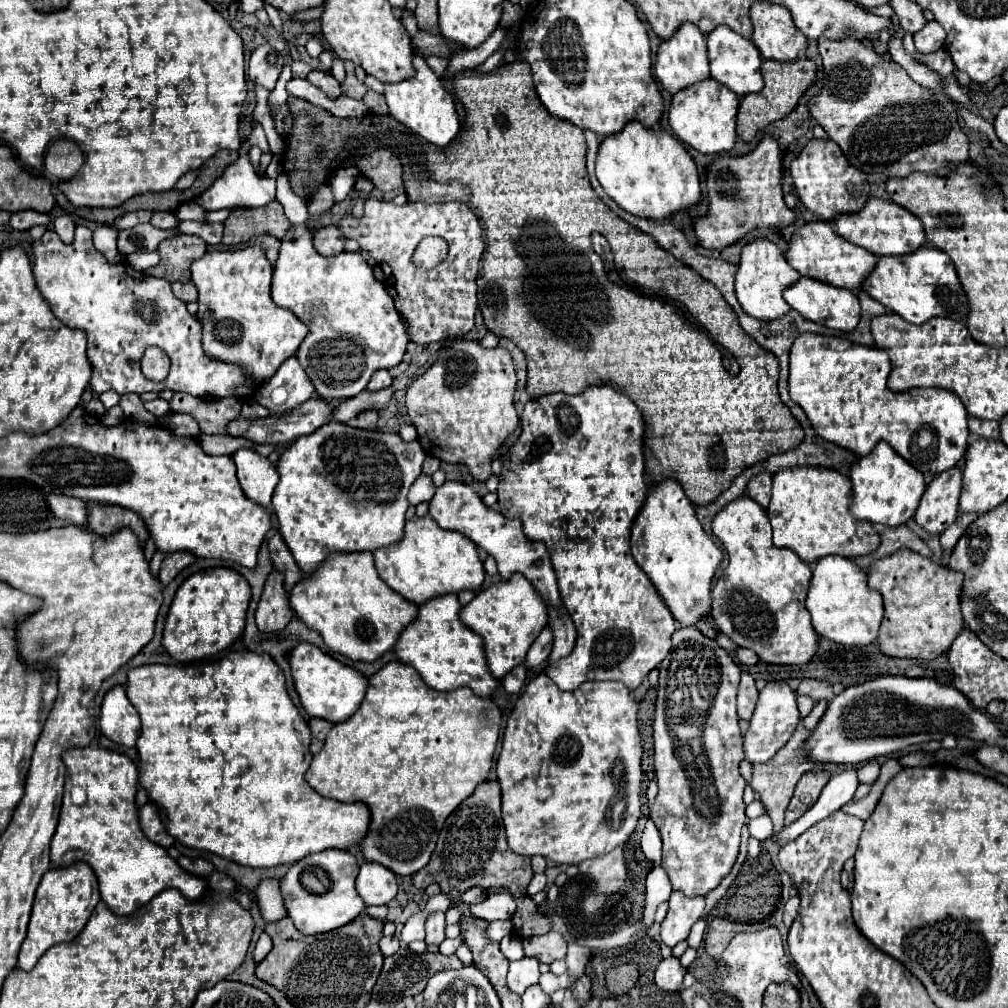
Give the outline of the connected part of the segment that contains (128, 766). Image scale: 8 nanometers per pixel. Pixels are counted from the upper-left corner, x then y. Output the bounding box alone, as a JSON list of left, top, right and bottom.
[50,747,212,917]

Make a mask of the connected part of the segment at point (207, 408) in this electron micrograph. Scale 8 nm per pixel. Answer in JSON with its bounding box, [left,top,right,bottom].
[170,393,242,435]

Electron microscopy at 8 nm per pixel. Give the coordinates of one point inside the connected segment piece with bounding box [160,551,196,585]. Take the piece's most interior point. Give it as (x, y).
(174, 563)

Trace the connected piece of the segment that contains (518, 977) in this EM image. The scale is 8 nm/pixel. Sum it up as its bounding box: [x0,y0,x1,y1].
[508,957,540,995]

